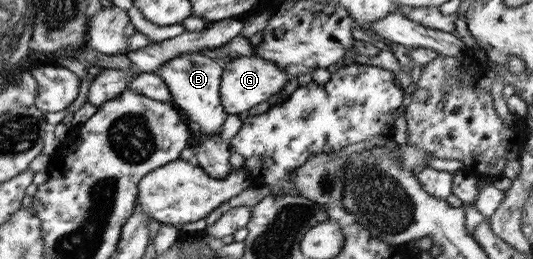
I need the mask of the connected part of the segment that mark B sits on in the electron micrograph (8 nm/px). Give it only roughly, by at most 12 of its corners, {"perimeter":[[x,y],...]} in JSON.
{"perimeter":[[196,52],[156,71],[170,102],[208,136],[227,112],[222,63]]}

